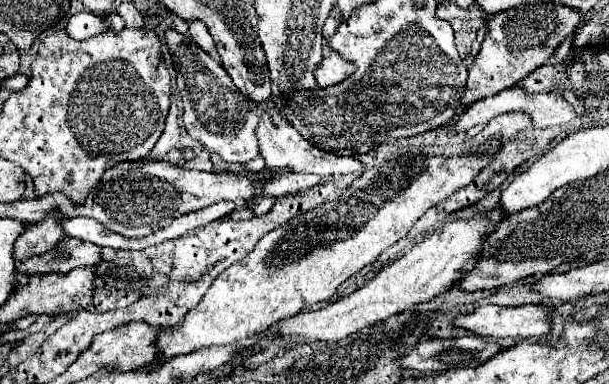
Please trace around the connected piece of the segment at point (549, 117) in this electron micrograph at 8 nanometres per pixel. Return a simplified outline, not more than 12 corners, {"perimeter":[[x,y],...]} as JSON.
{"perimeter":[[524,87],[472,103],[456,115],[458,133],[504,113],[524,113],[546,129],[576,117],[558,87],[528,93]]}

